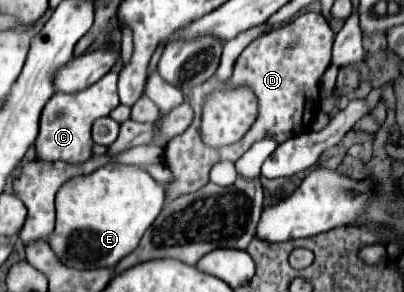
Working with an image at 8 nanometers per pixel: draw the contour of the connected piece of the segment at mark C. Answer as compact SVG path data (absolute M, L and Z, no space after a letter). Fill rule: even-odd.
M108 72L94 86L90 86L86 90L80 90L74 94L56 92L42 110L40 132L34 142L36 160L42 160L42 162L62 160L68 164L80 164L80 162L90 160L92 146L94 146L94 142L90 138L90 126L96 118L108 116L120 104L118 92L116 92L116 82L118 82L118 74ZM56 114L62 114L62 116L56 116Z

